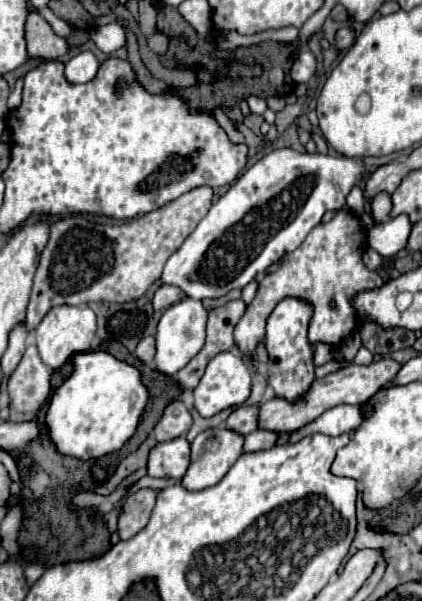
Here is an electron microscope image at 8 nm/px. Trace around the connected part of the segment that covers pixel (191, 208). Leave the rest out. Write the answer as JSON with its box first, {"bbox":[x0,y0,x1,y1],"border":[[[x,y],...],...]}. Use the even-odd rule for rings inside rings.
{"bbox":[26,187,212,331],"border":[[[196,187],[182,197],[174,199],[172,203],[164,205],[162,209],[150,211],[142,217],[136,217],[130,223],[122,225],[104,225],[90,221],[86,215],[72,215],[72,217],[62,217],[50,227],[50,241],[44,247],[38,269],[34,275],[34,287],[26,311],[26,329],[34,331],[38,323],[44,319],[44,315],[60,305],[84,305],[90,301],[114,301],[114,303],[124,303],[142,297],[148,287],[160,277],[164,263],[168,257],[184,243],[184,239],[196,229],[200,219],[208,213],[212,207],[212,187]]]}

